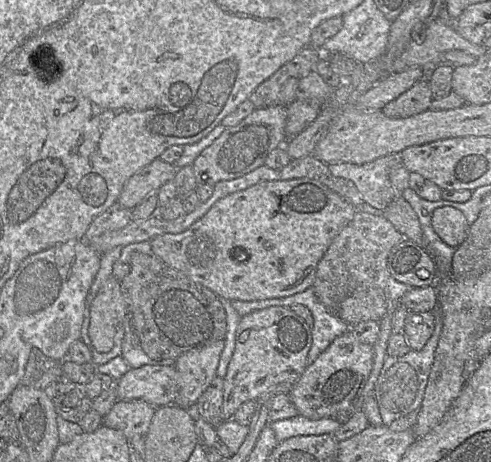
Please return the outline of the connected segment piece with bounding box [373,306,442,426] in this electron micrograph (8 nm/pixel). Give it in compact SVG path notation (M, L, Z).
M438 306L436 308L435 329L430 339L421 350L410 350L407 354L400 357L386 356L373 390L373 395L379 407L383 425L389 426L395 420L420 408L431 367L434 362L441 330L442 318Z

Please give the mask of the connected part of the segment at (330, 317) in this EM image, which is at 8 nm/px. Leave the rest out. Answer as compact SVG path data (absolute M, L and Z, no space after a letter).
M313 288L284 298L258 301L231 301L233 308L241 316L272 306L290 307L301 304L307 307L313 317L311 328L312 344L307 356L307 365L311 365L324 352L332 341L349 330L349 325L327 310L316 297Z

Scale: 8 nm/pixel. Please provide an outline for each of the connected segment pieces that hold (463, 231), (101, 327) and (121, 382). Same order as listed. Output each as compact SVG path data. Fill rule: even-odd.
M444 206L434 210L431 224L439 238L454 248L460 246L468 234L469 224L465 215L454 207Z
M111 276L99 289L90 306L88 335L96 351L107 353L113 348L115 334L119 327L124 328L127 317L128 308L121 292L120 283L114 276Z
M143 365L131 368L115 382L118 400L141 399L158 408L174 403L178 391L175 366Z

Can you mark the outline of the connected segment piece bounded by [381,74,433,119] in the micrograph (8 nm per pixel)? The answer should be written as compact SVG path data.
M427 74L398 98L387 103L381 111L389 118L407 118L428 110L432 100Z

